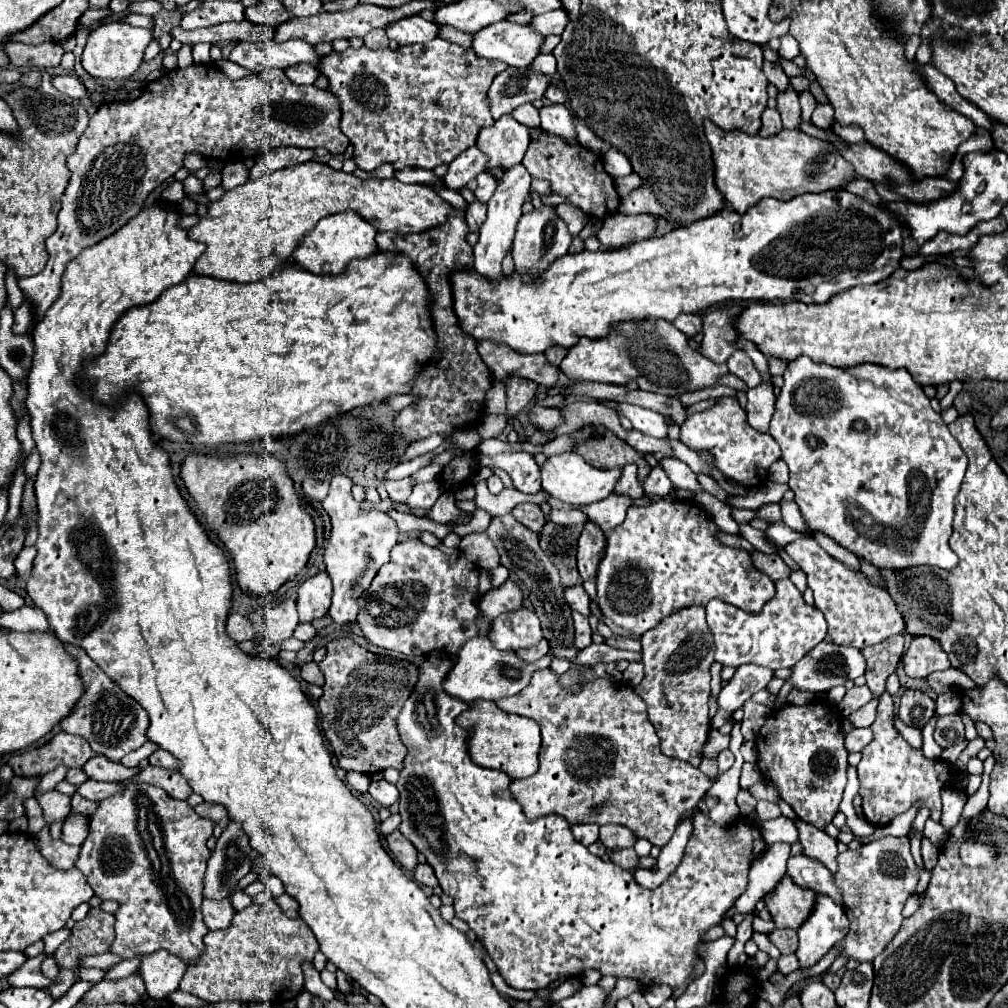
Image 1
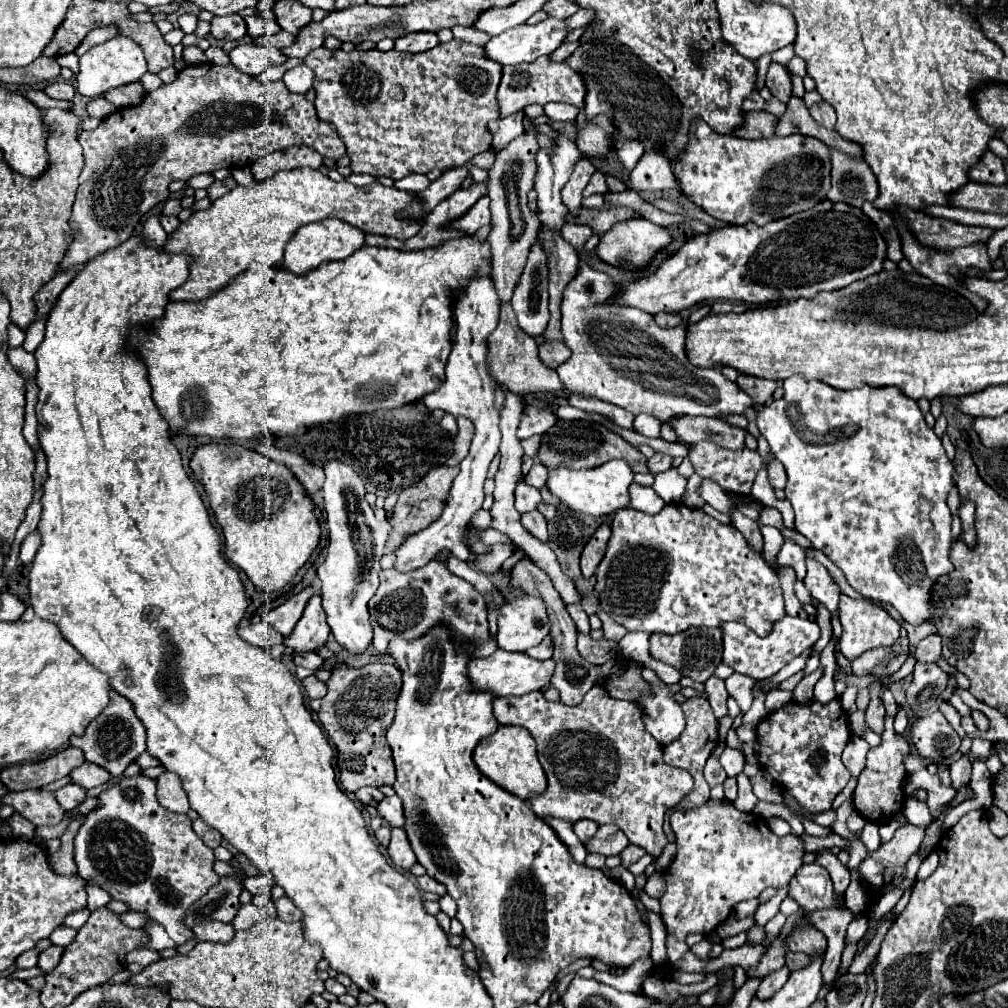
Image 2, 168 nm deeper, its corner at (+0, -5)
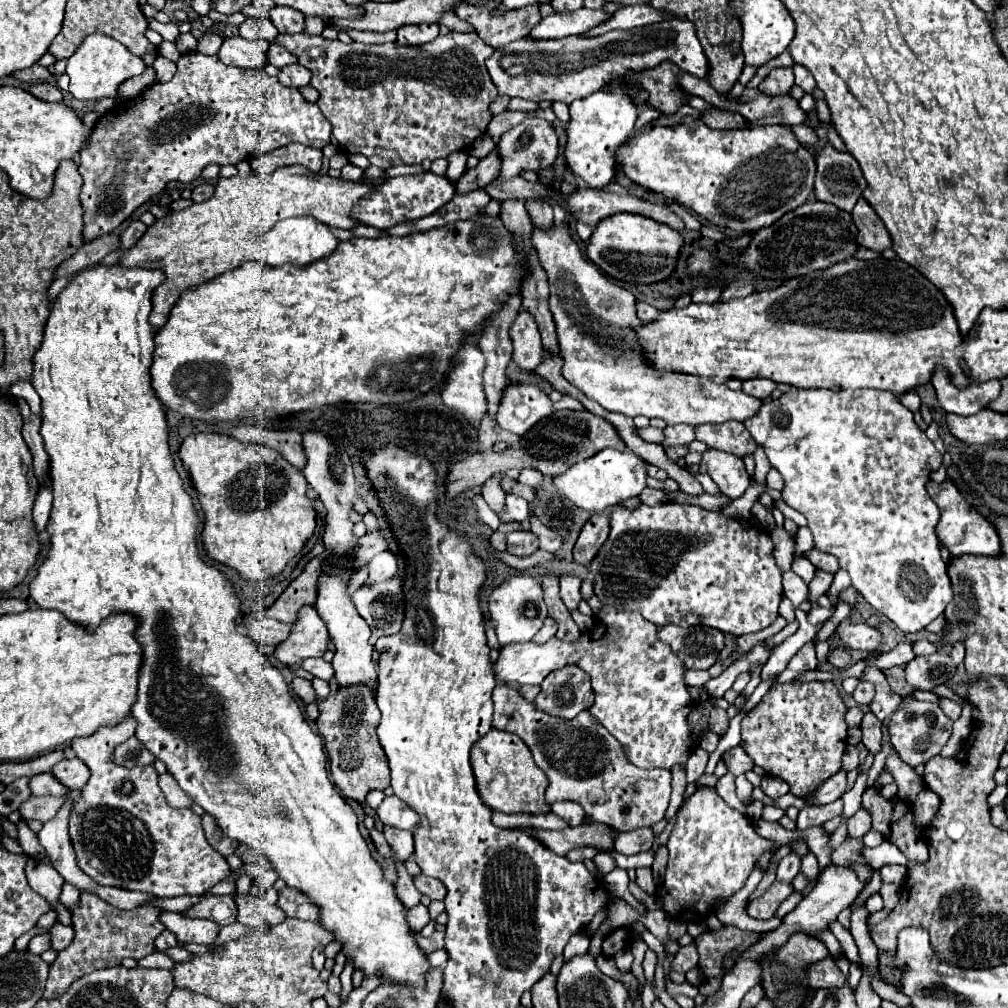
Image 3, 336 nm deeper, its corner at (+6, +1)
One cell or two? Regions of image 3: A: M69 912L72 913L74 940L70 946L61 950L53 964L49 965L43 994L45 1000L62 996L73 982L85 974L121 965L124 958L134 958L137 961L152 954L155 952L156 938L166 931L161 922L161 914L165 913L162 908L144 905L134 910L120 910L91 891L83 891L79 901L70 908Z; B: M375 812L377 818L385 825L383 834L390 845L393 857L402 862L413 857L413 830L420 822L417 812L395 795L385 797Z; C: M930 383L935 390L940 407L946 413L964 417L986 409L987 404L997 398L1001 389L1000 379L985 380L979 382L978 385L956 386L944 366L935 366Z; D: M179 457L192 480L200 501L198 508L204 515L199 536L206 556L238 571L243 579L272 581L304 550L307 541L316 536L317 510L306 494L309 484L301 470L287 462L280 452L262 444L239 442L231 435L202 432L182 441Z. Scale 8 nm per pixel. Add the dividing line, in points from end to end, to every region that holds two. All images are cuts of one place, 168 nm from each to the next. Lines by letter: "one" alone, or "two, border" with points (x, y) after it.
A: one
B: two, border (385, 825), (399, 829), (412, 831)
C: one
D: one

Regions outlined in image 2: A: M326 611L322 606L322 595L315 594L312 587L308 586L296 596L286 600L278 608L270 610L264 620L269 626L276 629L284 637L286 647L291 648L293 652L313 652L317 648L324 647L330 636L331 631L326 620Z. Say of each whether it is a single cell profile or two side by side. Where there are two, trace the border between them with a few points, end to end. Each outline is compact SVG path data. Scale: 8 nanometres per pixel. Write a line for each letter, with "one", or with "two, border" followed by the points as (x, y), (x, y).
A: two, border (314, 594), (307, 600), (301, 616), (291, 632), (284, 638)

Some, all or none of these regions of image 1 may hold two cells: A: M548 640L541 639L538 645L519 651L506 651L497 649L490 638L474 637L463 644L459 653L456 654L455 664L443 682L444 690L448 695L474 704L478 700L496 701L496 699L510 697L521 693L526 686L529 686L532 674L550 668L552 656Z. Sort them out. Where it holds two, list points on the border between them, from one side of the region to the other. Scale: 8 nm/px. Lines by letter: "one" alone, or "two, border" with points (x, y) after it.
A: two, border (516, 652), (527, 662), (547, 654)

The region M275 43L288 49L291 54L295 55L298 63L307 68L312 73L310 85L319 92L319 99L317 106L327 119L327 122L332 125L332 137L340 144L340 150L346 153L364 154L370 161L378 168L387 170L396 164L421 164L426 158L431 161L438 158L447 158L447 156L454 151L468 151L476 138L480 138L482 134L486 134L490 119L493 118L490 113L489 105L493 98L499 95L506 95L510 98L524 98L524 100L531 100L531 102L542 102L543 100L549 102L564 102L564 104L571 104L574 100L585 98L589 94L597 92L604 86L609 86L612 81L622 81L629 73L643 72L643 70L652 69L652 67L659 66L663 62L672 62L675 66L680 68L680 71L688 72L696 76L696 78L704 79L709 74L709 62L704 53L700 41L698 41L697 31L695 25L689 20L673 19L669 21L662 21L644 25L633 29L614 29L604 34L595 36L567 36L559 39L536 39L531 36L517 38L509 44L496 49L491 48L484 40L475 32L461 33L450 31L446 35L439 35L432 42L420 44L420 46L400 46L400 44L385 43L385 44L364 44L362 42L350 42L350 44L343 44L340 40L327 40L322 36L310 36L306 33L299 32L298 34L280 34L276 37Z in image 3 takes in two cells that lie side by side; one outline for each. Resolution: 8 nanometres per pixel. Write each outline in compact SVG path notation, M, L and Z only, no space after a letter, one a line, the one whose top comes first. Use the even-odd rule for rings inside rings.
M673 19L633 29L614 29L590 37L517 38L497 47L485 63L498 95L524 98L536 103L545 100L571 104L609 86L612 81L622 81L629 73L643 72L667 61L696 78L707 78L708 58L698 41L695 25L689 20Z
M450 31L420 46L400 46L396 42L343 44L303 32L278 33L275 43L288 49L312 73L310 85L319 92L317 106L332 125L332 137L340 144L339 149L364 154L370 164L383 171L396 164L421 164L426 158L433 161L447 158L454 151L468 151L476 138L486 134L493 118L489 105L499 95L485 61L495 49L485 44L476 31Z

